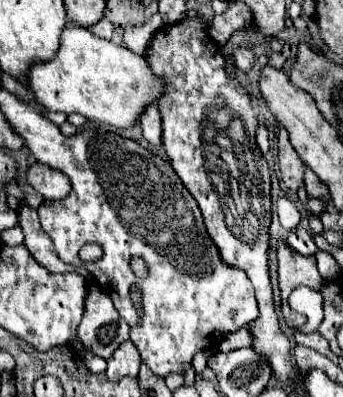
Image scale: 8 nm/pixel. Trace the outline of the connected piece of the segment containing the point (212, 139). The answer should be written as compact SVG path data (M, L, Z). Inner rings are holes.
M195 18L161 26L147 52L153 74L165 84L157 104L163 120L163 148L169 162L185 188L197 200L205 226L213 242L219 246L221 258L227 264L241 268L255 288L261 314L251 322L251 332L255 336L253 348L269 360L273 374L279 380L289 380L293 376L291 346L277 324L267 272L271 182L267 162L255 142L257 118L251 110L251 98L239 86L237 78L229 78L225 74L221 50L211 42L203 24ZM207 120L211 120L211 124L199 124ZM229 146L253 148L249 154L239 154L239 158L235 158L235 154L229 154Z

